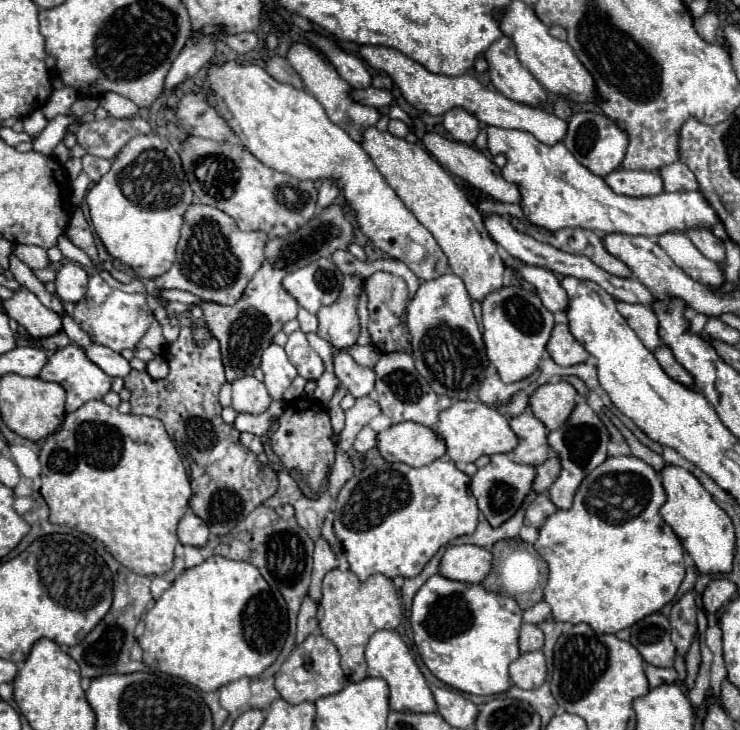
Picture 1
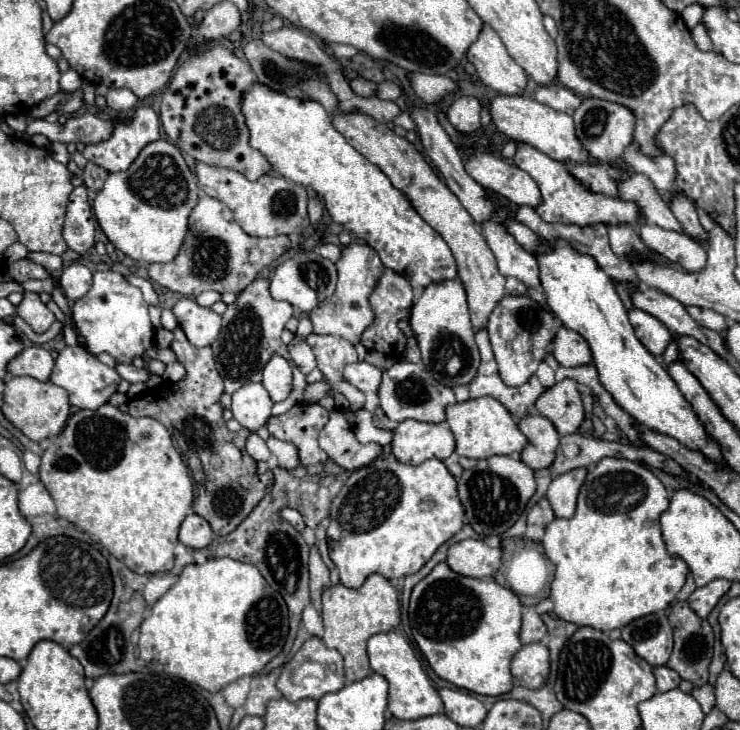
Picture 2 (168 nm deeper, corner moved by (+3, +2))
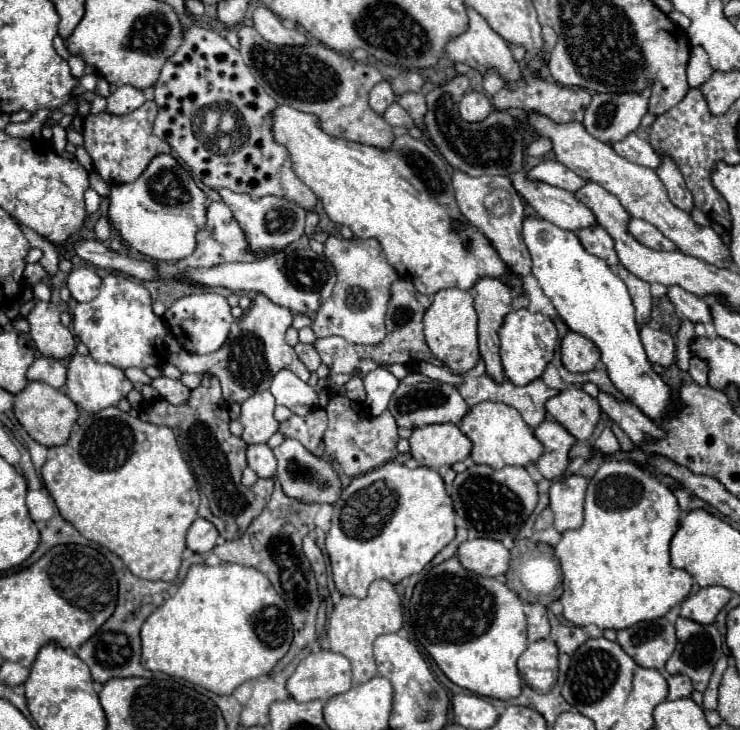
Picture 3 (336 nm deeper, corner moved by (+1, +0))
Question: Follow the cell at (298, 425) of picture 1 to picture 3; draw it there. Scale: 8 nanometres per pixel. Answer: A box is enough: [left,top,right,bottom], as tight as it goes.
[280,407,328,457]

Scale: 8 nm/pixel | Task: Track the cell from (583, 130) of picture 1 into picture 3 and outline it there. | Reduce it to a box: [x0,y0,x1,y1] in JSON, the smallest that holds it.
[584,89,650,143]

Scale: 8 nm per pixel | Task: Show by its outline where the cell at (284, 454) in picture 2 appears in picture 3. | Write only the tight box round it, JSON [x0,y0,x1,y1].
[274,439,342,503]

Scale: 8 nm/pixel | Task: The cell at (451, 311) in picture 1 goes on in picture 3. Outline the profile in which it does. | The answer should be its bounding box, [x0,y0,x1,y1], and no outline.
[424,289,480,373]

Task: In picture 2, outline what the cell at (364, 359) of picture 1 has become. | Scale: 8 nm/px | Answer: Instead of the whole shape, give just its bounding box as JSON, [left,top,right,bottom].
[308,335,364,411]

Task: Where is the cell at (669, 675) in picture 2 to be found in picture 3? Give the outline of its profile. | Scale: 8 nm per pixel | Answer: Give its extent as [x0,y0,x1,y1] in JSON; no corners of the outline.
[668,675,692,699]

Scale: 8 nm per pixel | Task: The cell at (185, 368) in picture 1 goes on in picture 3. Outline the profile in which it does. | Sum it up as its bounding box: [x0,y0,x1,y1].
[138,373,274,539]

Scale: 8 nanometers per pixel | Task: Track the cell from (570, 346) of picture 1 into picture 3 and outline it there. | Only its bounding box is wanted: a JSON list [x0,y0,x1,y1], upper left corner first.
[560,331,600,373]

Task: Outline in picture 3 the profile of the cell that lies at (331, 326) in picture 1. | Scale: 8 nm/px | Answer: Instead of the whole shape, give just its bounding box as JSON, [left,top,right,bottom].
[312,237,398,345]

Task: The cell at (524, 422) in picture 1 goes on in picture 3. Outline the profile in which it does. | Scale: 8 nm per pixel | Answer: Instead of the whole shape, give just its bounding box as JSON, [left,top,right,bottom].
[534,419,576,479]

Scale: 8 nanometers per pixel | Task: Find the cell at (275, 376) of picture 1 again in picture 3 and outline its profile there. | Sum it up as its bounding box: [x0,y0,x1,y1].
[270,369,322,415]

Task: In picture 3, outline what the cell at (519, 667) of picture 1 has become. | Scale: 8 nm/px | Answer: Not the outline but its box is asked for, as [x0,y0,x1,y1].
[518,639,558,671]

